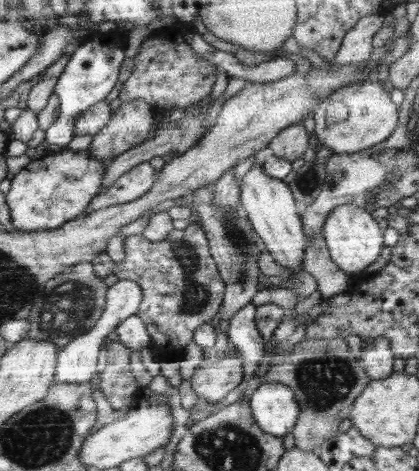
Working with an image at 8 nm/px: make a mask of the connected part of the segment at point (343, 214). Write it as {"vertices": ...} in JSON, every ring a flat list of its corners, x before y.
{"vertices":[[343,205,338,207,327,219,323,227,323,239,327,245,331,260,340,269,350,276,350,273,357,273,357,269,369,267,373,261,377,261,381,249,383,249,383,231,377,225,377,221,370,213,363,211,355,205]]}

